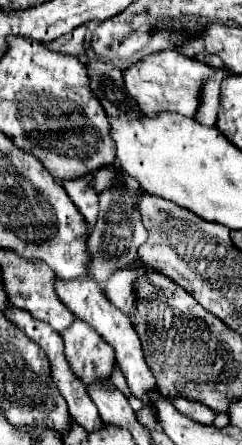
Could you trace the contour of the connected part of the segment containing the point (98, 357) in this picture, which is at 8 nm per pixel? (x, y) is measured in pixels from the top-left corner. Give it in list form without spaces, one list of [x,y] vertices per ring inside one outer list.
[[[79,317],[61,333],[65,343],[65,357],[83,383],[93,383],[97,377],[109,377],[113,369],[113,347],[89,329]]]

